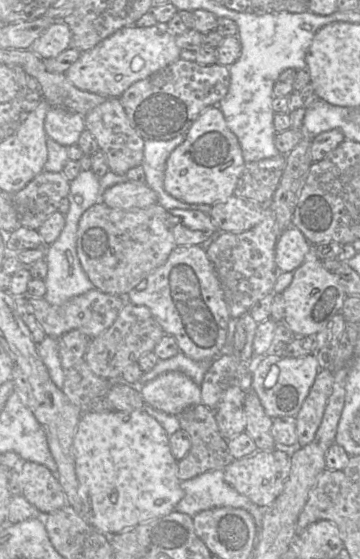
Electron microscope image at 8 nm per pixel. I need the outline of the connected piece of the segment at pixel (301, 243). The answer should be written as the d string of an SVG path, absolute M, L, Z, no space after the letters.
M289 227L278 238L275 247L275 263L279 272L295 271L313 253L303 233L296 227Z

